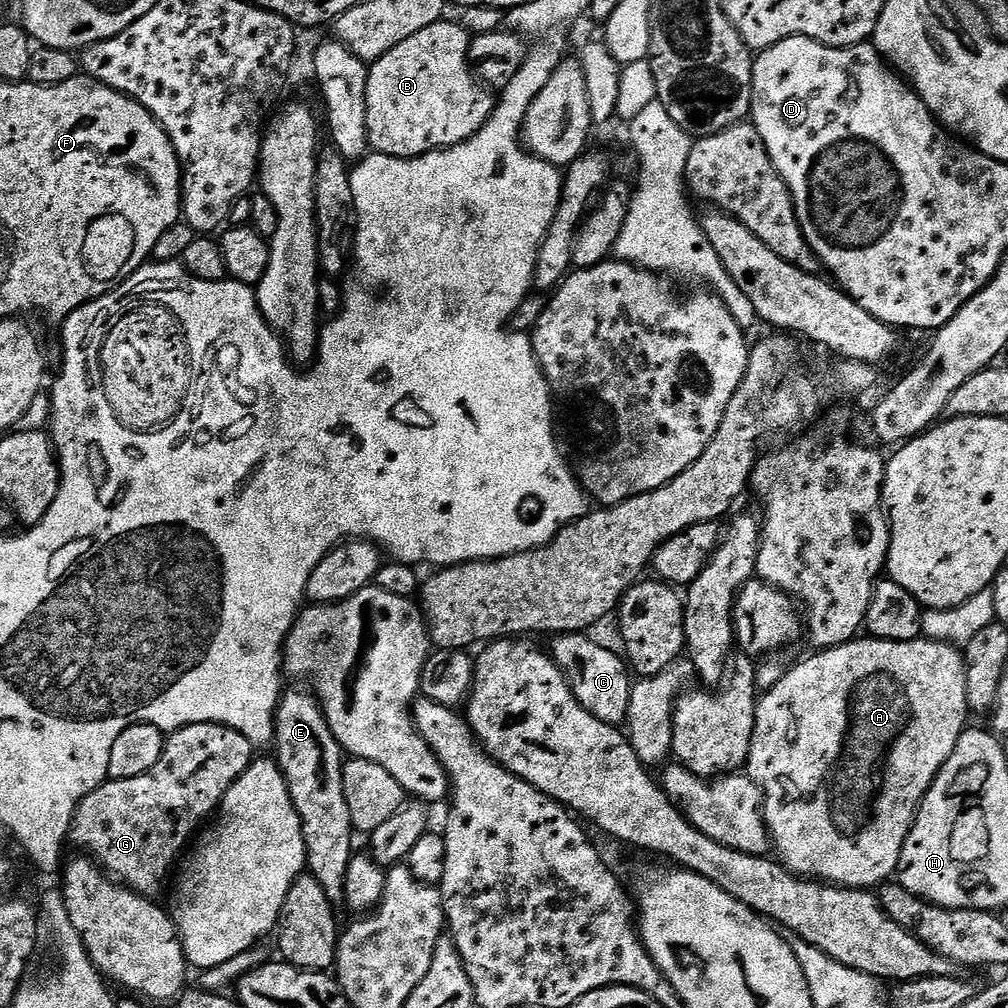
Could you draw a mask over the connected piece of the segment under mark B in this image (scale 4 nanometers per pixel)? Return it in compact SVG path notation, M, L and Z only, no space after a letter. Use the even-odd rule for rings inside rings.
M445 18L434 26L426 26L426 30L418 30L418 34L406 38L406 42L398 42L394 50L382 54L368 69L368 81L366 82L366 134L368 135L368 147L373 153L382 156L393 156L399 160L409 160L415 156L424 156L427 152L436 152L440 148L449 148L455 144L461 144L470 139L491 117L494 107L494 96L485 85L481 84L472 75L472 67L468 65L468 42L470 34L464 28L463 23L451 24L451 19Z

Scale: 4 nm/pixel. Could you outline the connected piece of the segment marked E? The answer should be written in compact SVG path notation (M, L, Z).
M285 691L276 705L275 721L274 759L284 771L290 798L304 828L307 871L316 879L318 886L326 890L326 898L330 898L333 906L343 905L346 870L354 855L354 829L346 806L346 794L342 790L345 753L326 722L320 701L311 691Z

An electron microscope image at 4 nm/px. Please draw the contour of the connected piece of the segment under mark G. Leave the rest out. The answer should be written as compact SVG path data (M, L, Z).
M191 724L180 728L165 739L162 758L158 758L158 762L154 762L146 774L125 780L107 779L76 807L74 838L76 836L77 846L85 848L88 851L85 853L124 887L133 888L139 896L159 897L182 853L205 823L203 820L219 809L226 790L230 790L236 779L252 765L252 752L254 746L251 742L233 728L221 724Z

